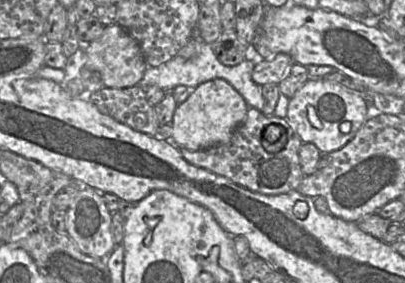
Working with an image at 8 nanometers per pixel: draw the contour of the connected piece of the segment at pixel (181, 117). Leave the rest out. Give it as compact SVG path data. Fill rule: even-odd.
M224 79L206 81L192 89L189 97L176 106L171 141L178 148L191 151L227 143L247 115L244 98Z

